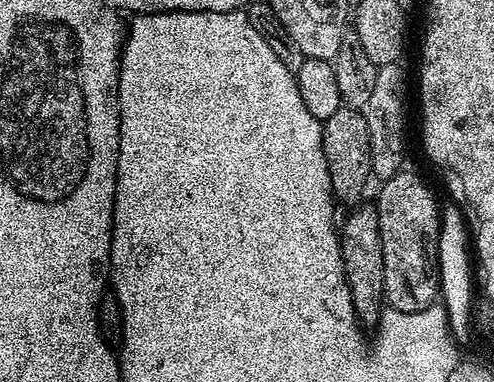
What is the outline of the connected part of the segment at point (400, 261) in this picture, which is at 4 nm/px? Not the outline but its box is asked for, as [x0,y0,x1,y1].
[374,169,440,313]

